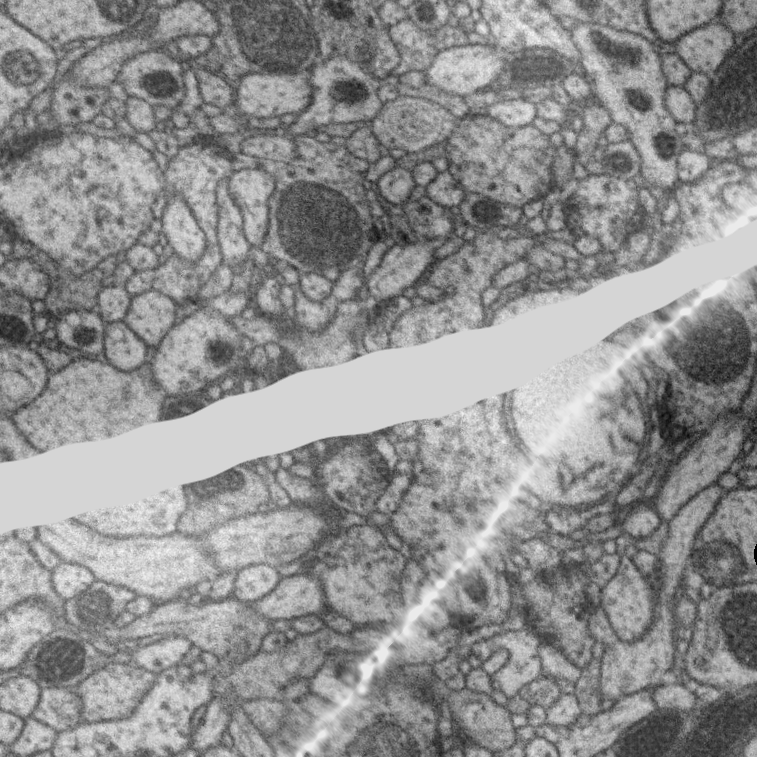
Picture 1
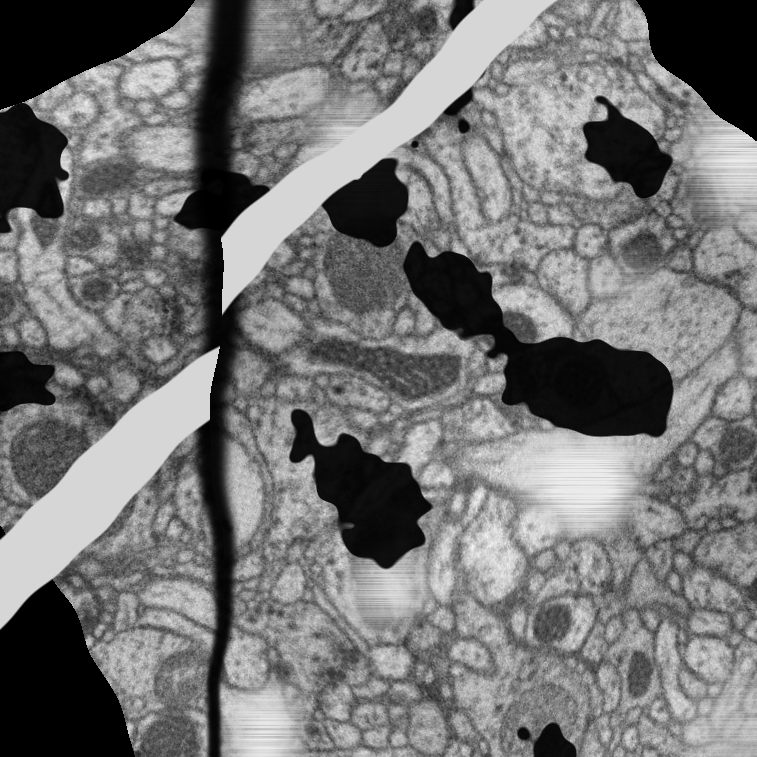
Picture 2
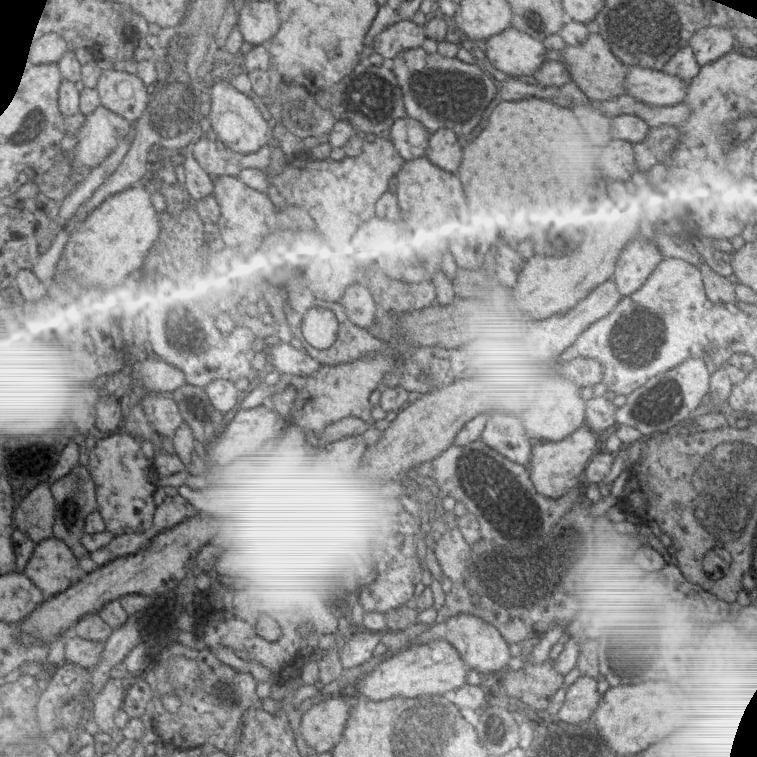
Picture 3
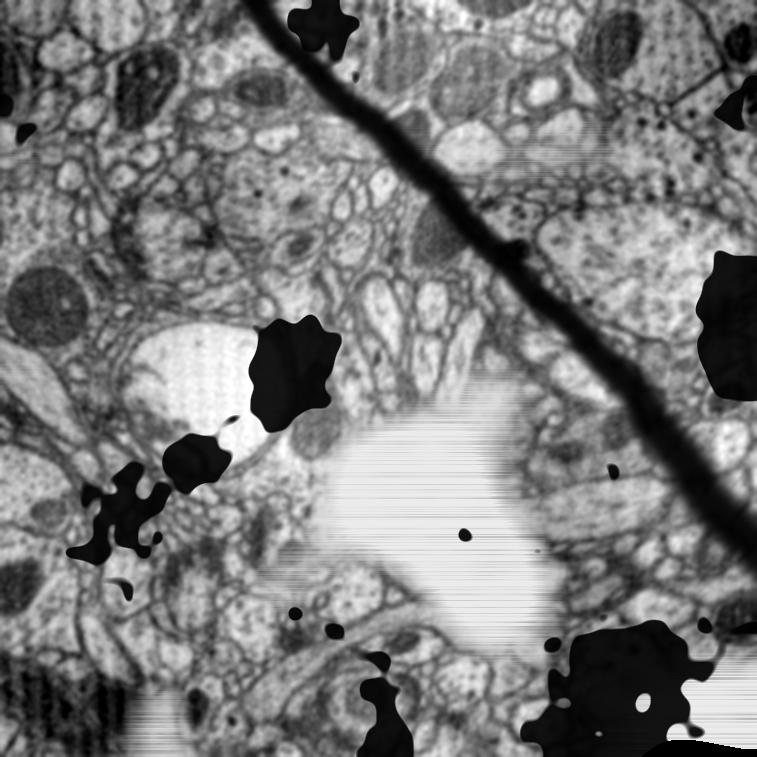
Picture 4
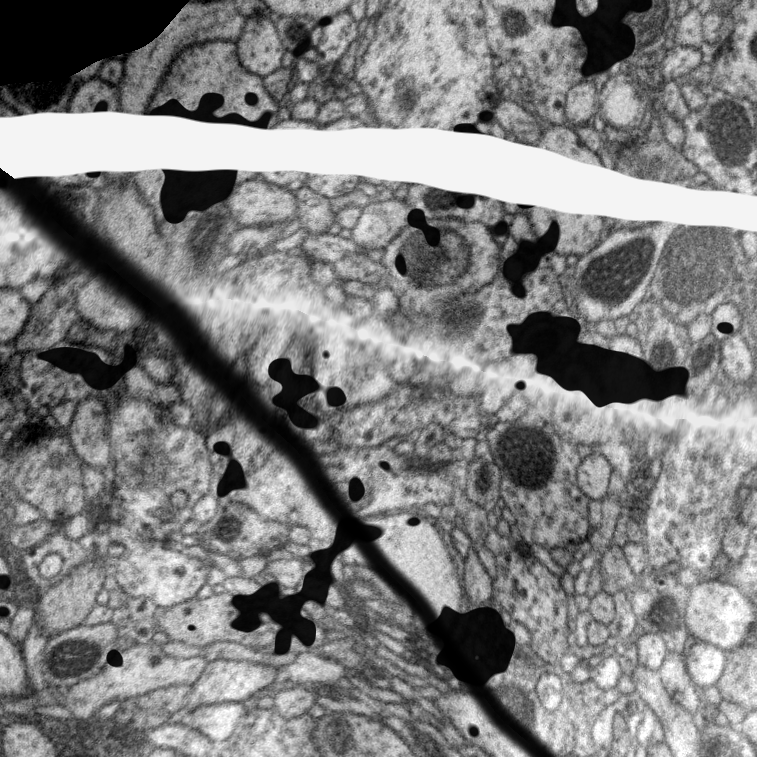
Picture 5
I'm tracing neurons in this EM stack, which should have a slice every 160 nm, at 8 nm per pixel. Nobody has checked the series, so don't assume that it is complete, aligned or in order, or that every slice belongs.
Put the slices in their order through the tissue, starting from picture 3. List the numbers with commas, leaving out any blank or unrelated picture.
3, 2, 1, 4, 5

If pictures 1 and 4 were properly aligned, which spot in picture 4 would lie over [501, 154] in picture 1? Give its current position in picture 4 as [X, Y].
[289, 175]

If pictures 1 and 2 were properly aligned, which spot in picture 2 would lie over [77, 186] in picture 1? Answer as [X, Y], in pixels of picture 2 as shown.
[576, 127]

